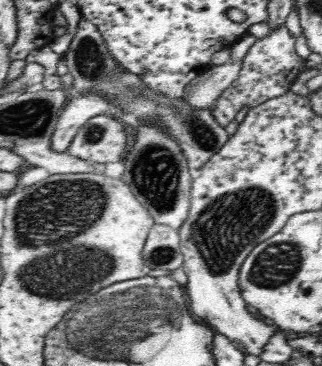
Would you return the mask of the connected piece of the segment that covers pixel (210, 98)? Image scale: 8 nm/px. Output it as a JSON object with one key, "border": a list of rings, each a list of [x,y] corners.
{"border":[[[253,35],[242,36],[230,46],[231,56],[222,65],[211,65],[191,81],[182,96],[192,110],[211,110],[216,100],[239,78],[242,60],[249,47],[257,40]]]}

